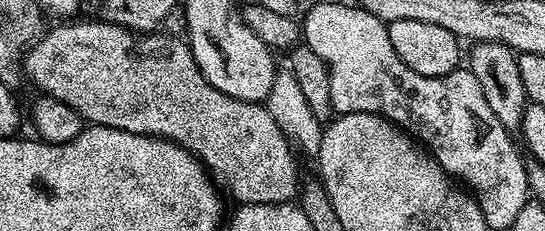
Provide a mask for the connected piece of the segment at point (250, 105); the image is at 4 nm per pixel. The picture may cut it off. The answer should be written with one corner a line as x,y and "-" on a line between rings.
95,20
60,23
64,25
41,32
32,42
22,58
22,73
40,88
41,94
74,107
85,122
147,137
165,137
181,145
204,164
217,186
240,205
282,205
297,196
302,177
296,174
293,146
264,103
234,99
218,91
202,75
187,40
167,37
164,31
137,33
110,21

